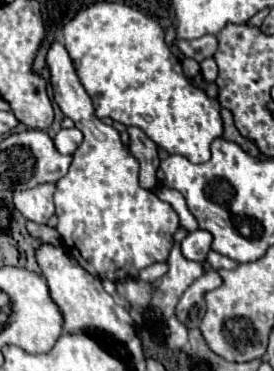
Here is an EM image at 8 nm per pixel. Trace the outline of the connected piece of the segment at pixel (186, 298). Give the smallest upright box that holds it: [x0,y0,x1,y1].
[176,261,222,327]

